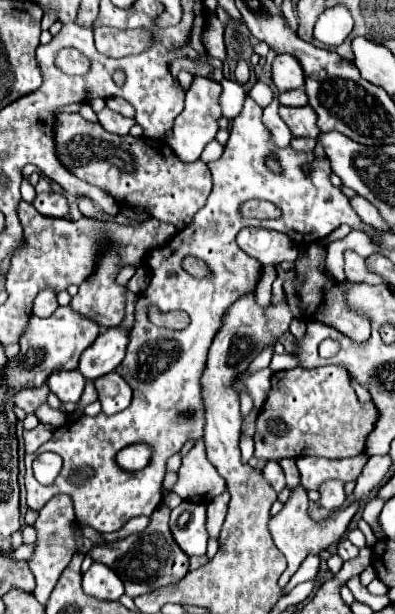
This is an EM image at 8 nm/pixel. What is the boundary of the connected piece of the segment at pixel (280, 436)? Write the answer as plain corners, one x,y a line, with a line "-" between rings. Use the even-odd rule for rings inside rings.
321,366
321,368
293,368
281,370
271,376
271,392
257,416
255,432
255,458
261,460
281,460
299,456
323,456
323,458
351,458
365,452
365,438
375,424
377,412
373,402
361,404
355,390
351,388
351,378
341,366

